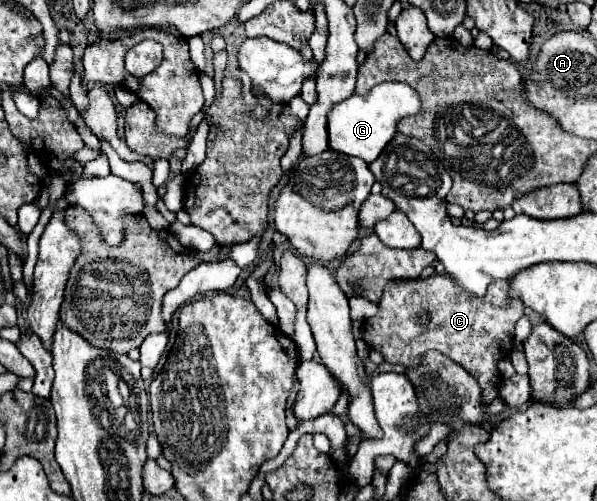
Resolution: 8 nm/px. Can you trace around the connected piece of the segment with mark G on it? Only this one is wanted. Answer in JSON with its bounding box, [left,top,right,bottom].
[326,82,420,164]

